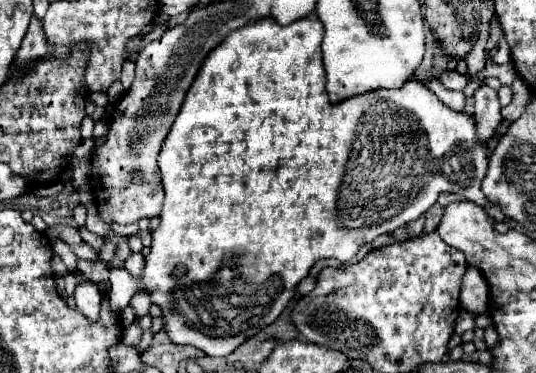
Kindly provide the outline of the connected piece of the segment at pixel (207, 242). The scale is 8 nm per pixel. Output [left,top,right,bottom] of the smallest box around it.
[110,16,508,356]

